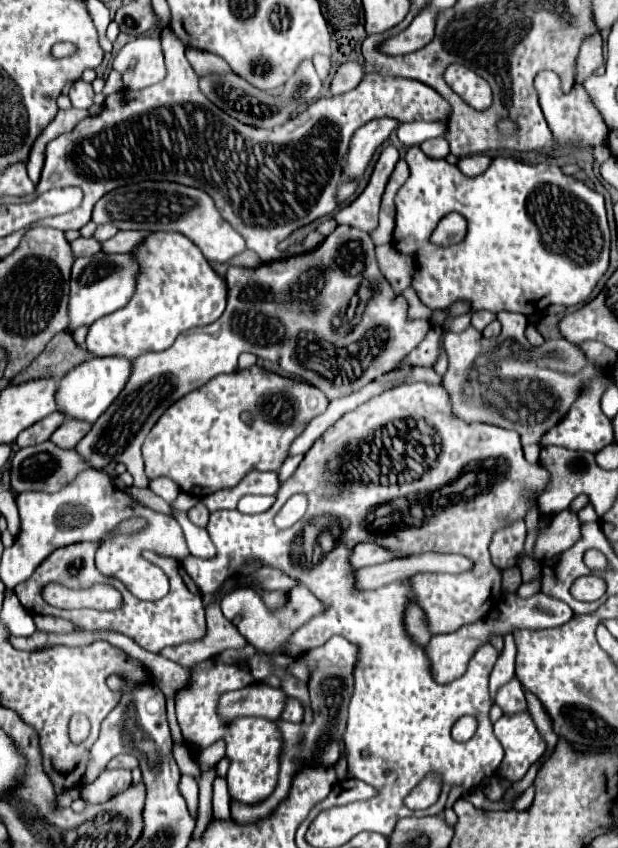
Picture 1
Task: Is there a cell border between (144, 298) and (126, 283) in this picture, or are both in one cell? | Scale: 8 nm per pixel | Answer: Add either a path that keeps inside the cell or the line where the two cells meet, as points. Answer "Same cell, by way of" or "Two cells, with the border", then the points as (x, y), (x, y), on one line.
Two cells, with the border (89, 326), (97, 321), (97, 319), (122, 309), (133, 298), (137, 290), (137, 279), (140, 276), (140, 265), (136, 255), (132, 254), (132, 252)

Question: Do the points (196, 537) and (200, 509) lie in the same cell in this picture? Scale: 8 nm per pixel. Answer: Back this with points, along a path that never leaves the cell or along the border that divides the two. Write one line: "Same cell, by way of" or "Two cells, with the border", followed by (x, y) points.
Two cells, with the border (187, 512), (189, 519), (197, 527), (206, 528)

